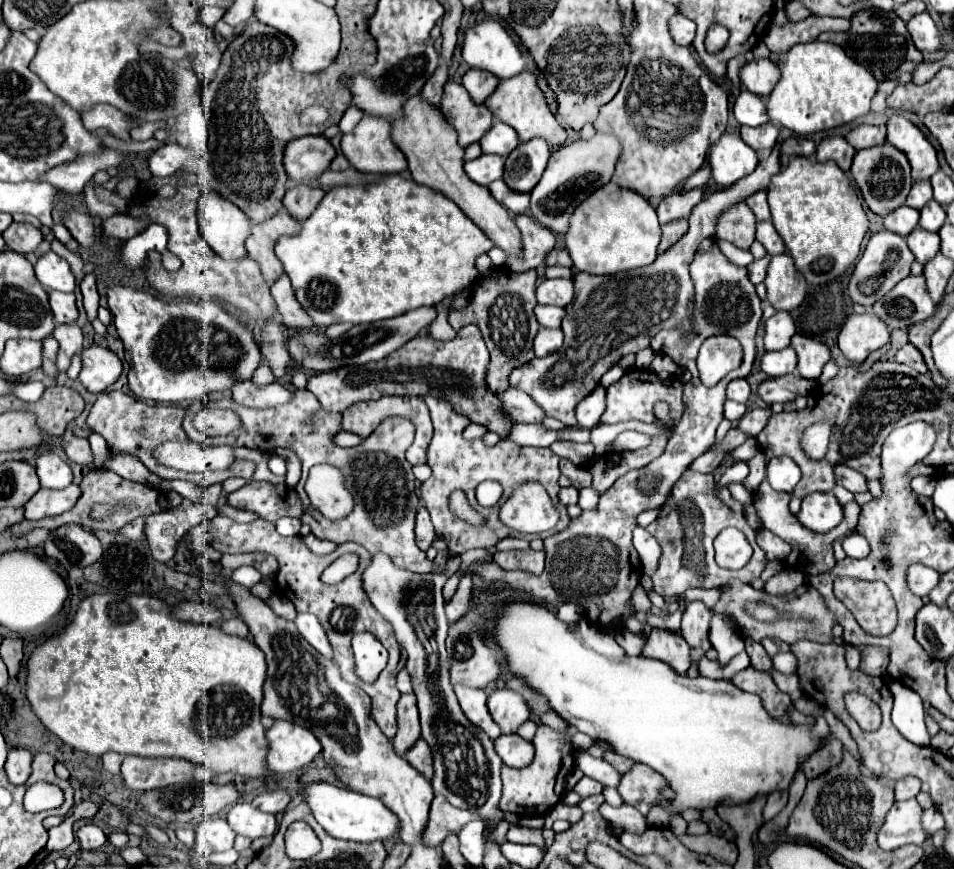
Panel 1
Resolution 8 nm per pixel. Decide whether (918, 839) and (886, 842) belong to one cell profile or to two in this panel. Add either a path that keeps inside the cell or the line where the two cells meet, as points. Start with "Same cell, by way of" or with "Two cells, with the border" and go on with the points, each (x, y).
Same cell, by way of (902, 838)

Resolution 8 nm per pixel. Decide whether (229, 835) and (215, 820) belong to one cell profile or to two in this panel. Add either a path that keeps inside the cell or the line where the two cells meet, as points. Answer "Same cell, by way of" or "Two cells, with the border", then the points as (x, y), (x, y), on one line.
Same cell, by way of (221, 828)

